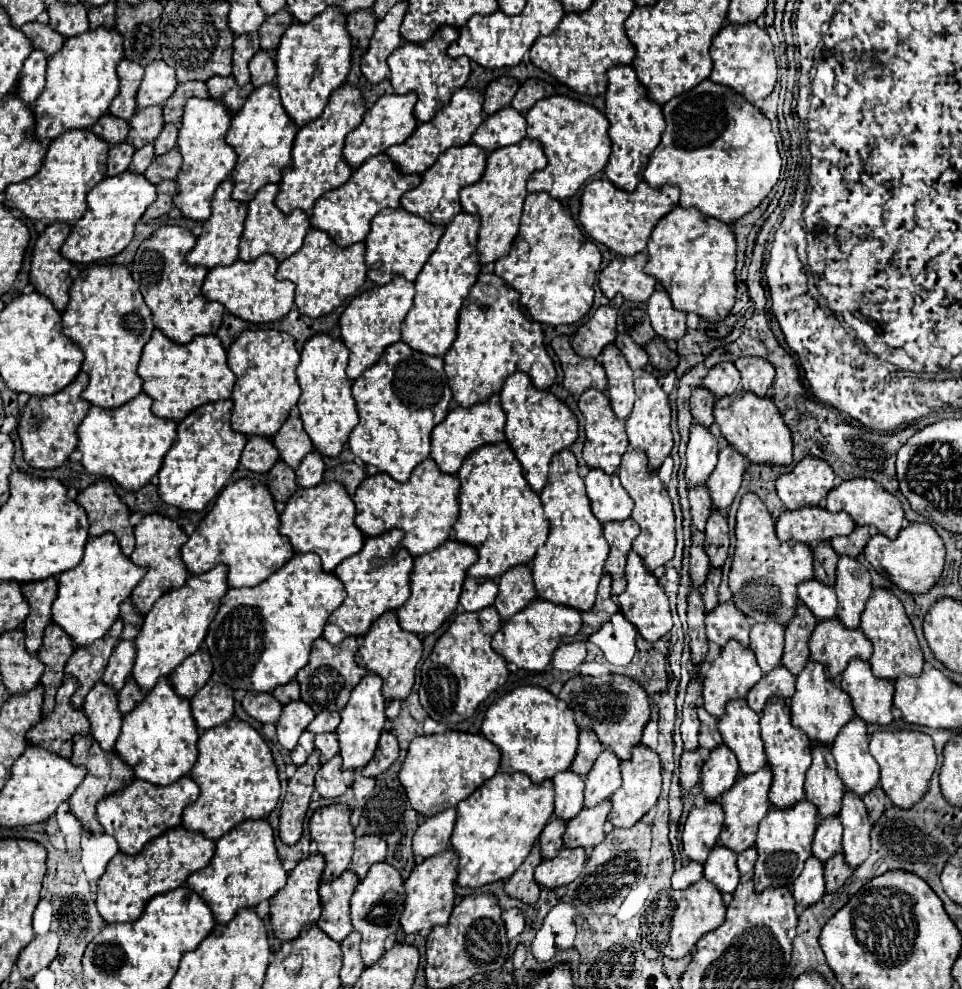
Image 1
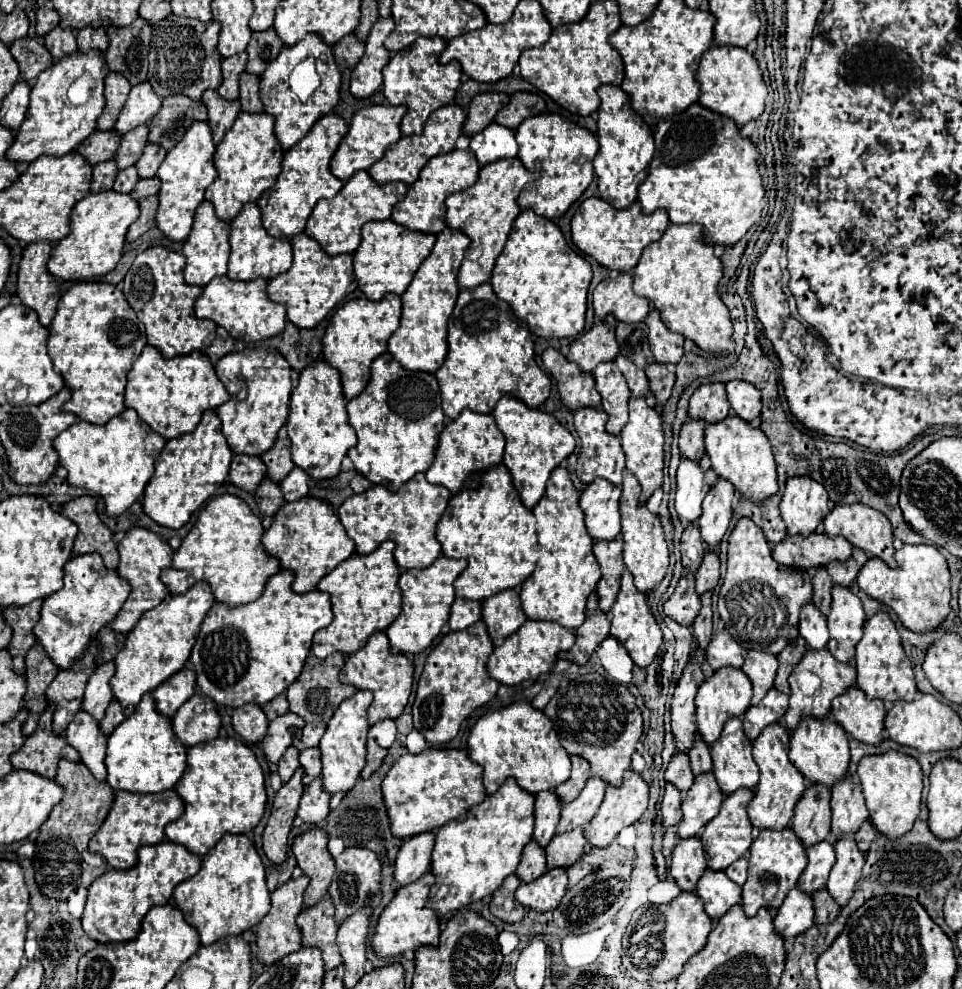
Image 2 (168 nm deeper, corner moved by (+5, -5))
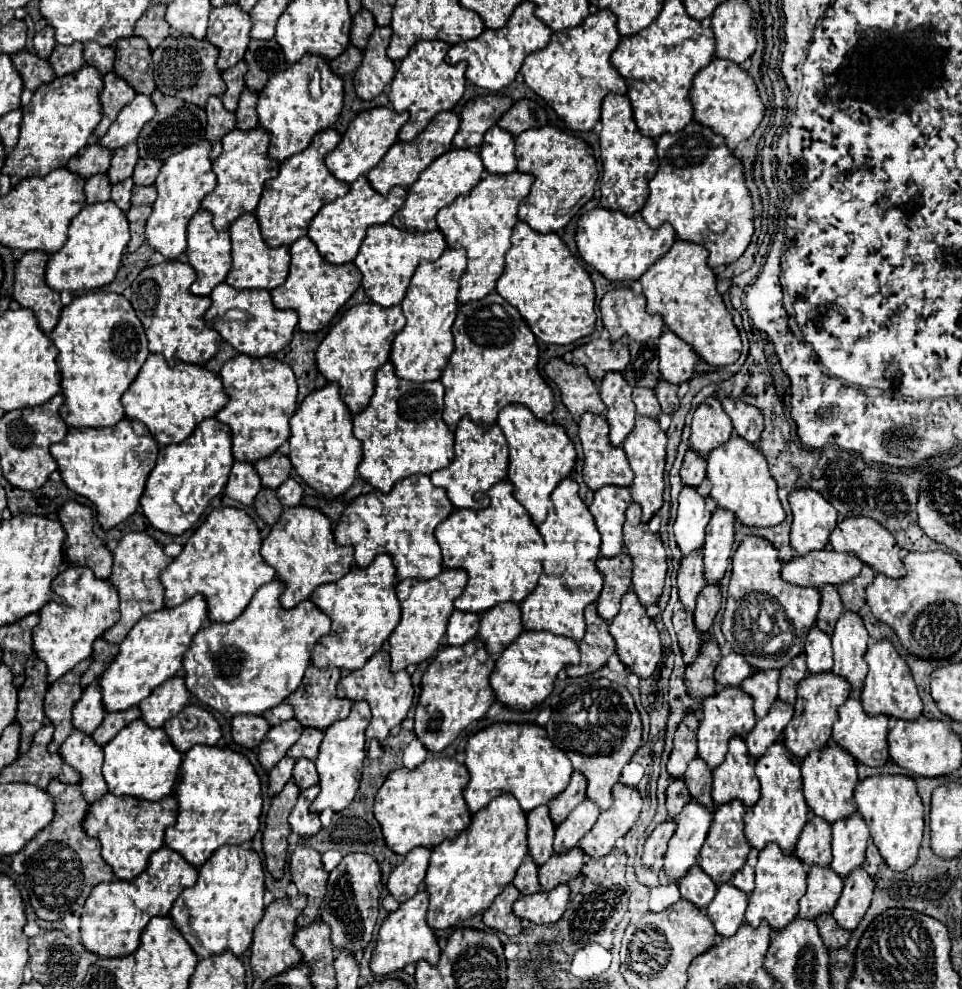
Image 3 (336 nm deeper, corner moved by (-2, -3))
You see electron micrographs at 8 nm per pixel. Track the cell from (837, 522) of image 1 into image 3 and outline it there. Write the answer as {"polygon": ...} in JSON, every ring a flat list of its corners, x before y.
{"polygon":[[831,547,825,551,811,551,805,557,795,557,783,563,781,577,799,587,821,589,825,585,841,585,861,573,863,563,853,555,833,553]]}

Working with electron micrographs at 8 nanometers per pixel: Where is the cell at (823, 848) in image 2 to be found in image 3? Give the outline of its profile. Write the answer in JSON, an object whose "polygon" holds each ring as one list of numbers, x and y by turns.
{"polygon":[[811,867,807,877,807,893,799,901,799,917,815,921,819,915,831,913,841,895,843,881,833,875,831,867]]}

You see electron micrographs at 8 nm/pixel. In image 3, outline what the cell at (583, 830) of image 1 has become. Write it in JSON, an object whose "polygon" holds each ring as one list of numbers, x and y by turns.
{"polygon":[[579,847,567,851,565,855,551,855,551,859,539,867,539,883,543,891,551,891,561,883,569,883,569,879,577,877,583,867,585,855]]}

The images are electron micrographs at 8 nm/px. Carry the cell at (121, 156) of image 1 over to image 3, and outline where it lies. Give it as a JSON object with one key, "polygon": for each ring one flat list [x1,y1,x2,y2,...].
{"polygon":[[93,175,93,179,85,181,85,203,103,203,111,197,111,183,107,175]]}

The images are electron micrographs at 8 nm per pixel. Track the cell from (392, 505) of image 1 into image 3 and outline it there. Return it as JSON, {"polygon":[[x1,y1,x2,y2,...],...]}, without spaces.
{"polygon":[[413,475,393,485,391,493,371,491,349,503,335,527,335,543,353,547,353,565,367,567,375,555,387,553,393,559,397,581,433,579,443,571,441,549,433,535,435,527,453,511,445,491,433,487,427,475]]}

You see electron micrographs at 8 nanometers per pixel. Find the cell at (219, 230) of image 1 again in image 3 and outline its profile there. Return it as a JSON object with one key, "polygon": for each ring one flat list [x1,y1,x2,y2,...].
{"polygon":[[199,209,193,215,193,219,189,221,189,227,187,227,187,261,197,273,197,279,191,285,193,295,201,295,201,297,209,295,213,291,213,287,223,283,227,273,229,273,229,267,231,267,231,237,229,237,229,231,217,231,211,225,209,211,205,211,205,209]]}

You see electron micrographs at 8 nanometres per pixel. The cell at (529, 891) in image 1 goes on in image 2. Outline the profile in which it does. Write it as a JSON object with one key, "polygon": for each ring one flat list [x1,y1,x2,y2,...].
{"polygon":[[512,873,510,877,506,877,506,881,494,891,494,899,490,901,490,911,492,915,500,917,502,921,508,921,508,923,514,923,514,921,520,921,526,913,526,909,514,899,514,893,520,885,520,877,516,873]]}

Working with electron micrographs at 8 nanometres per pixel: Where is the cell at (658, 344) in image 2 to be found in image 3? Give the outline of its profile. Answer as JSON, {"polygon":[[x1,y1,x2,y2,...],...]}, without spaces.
{"polygon":[[665,331,659,339,659,371,667,383,681,385,691,381,695,373,695,351,671,331]]}

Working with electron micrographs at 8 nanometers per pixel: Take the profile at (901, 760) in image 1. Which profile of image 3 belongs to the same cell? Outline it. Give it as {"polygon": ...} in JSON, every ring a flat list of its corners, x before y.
{"polygon":[[879,775,869,777,857,785,855,807,865,819,871,841,879,849,885,865,893,871,907,871,915,861,923,839,923,803,917,795,915,781,901,775]]}

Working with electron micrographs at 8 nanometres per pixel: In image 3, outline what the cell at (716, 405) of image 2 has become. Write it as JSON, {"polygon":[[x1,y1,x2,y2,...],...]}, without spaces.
{"polygon":[[709,397,697,407,693,415,689,445,699,457,707,457,713,449,729,441,731,431,733,427,729,423,729,417,725,417,721,401]]}

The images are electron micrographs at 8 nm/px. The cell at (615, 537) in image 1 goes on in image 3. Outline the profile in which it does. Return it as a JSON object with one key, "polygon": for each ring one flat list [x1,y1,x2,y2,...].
{"polygon":[[621,553,613,559,597,559,597,571,603,575,603,591,597,599,597,615,601,619,613,619,619,611,621,597,631,589,631,559]]}

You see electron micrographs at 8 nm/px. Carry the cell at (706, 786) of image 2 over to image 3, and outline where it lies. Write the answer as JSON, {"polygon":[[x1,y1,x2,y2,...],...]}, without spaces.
{"polygon":[[689,801,685,805,681,815,677,817,677,829,669,841,663,861,663,871,669,883,679,885,681,877,693,865,697,865,697,855,707,837,711,821,713,821,713,813,701,803]]}

